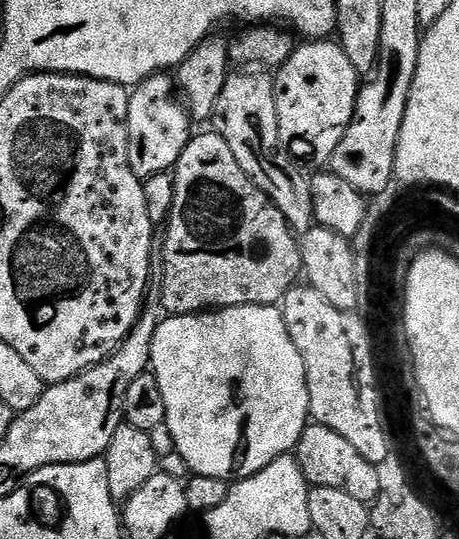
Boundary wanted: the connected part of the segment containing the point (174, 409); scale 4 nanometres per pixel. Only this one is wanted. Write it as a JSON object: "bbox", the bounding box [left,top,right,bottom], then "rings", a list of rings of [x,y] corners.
{"bbox":[149,305,311,480],"rings":[[[278,305],[225,306],[197,314],[177,314],[164,317],[153,336],[149,370],[154,374],[157,384],[161,384],[161,397],[165,399],[165,416],[167,417],[165,430],[171,433],[171,446],[184,458],[188,471],[192,475],[213,476],[224,480],[251,478],[273,460],[290,455],[301,440],[303,429],[309,425],[311,409],[309,408],[309,388],[305,376],[305,364],[301,360],[301,352],[297,352],[297,344],[293,344],[289,332],[285,328],[283,311]]]}

